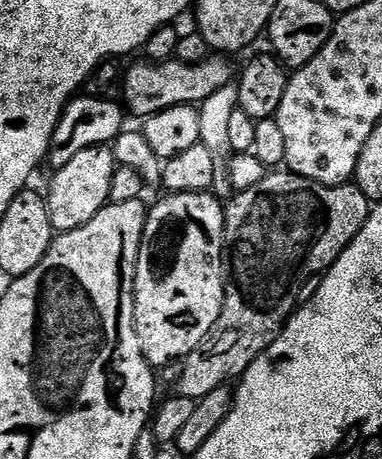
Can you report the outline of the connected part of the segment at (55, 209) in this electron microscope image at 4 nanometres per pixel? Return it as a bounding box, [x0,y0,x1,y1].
[46,147,122,234]

